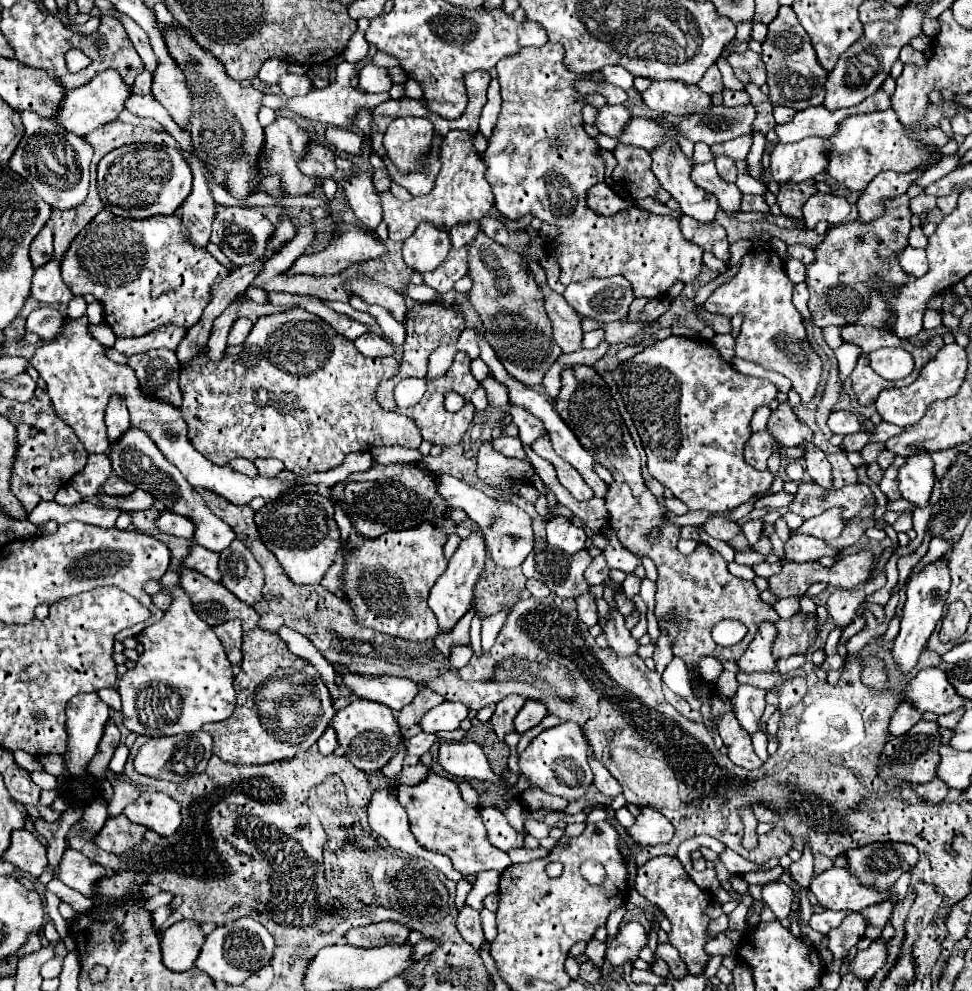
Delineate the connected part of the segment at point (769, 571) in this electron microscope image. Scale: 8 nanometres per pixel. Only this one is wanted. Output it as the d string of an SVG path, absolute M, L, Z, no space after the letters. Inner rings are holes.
M762 562L762 564L756 564L756 566L752 566L752 570L756 572L756 576L764 576L764 578L770 578L772 574L778 574L778 570L780 570L780 562L776 562L776 564L768 564L768 562Z

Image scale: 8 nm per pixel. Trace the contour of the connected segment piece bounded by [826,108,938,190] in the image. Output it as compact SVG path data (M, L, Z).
M894 110L872 112L864 116L850 116L840 124L840 132L830 138L832 154L826 172L850 190L864 190L868 182L882 170L910 172L922 166L934 166L938 162L938 150L928 148L922 142L916 142L904 136L902 124L896 118Z

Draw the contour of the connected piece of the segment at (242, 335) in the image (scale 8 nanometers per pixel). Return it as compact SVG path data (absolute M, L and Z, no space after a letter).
M238 318L234 324L232 324L232 330L228 334L228 346L234 346L234 344L242 344L248 336L252 328L252 322L248 318Z

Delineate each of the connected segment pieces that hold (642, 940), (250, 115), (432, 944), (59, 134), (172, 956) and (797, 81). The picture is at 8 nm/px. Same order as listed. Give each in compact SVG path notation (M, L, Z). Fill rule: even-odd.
M628 922L620 926L614 938L606 940L606 954L604 960L612 966L622 966L626 960L636 960L640 948L648 942L646 930L638 922Z
M178 26L176 32L164 30L166 46L176 58L178 66L184 70L188 84L194 94L194 116L190 120L190 134L194 142L196 154L204 166L220 166L226 174L226 190L240 200L250 198L252 194L268 194L272 198L286 198L284 190L280 190L280 174L264 174L262 186L256 190L250 188L250 178L256 178L260 170L256 170L256 158L260 158L260 146L264 146L264 128L260 126L256 114L260 110L262 90L242 88L236 80L232 80L224 66L204 48L200 48L190 34Z
M422 939L414 946L414 958L422 960L424 956L430 954L438 946L439 942L436 940Z
M22 112L22 124L24 124L24 138L20 140L20 146L8 160L8 166L16 170L22 178L26 178L36 194L58 210L70 210L84 202L88 194L88 168L92 160L92 146L76 134L60 130L54 122L48 118L40 118L34 112Z
M182 920L174 926L170 926L162 938L162 962L174 970L174 972L186 972L194 968L196 954L200 952L200 946L204 944L204 932L200 924L192 920Z
M780 6L778 16L768 24L768 36L766 36L766 42L762 44L760 58L768 70L766 84L770 86L768 100L772 106L806 110L808 106L820 106L824 102L824 96L826 96L824 82L828 72L816 62L816 50L790 6Z

